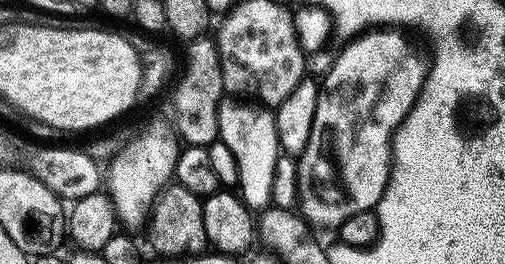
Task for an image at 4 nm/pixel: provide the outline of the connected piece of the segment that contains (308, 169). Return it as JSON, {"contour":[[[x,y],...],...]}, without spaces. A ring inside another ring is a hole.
{"contour":[[[376,26],[371,30],[365,30],[349,39],[348,44],[336,56],[336,61],[328,68],[324,80],[320,84],[320,93],[318,94],[318,110],[314,114],[314,126],[310,132],[310,142],[306,144],[306,150],[301,152],[298,157],[298,172],[301,176],[298,186],[298,196],[304,200],[304,212],[302,216],[309,225],[321,224],[324,228],[339,229],[342,222],[346,222],[346,218],[350,218],[354,214],[362,214],[363,212],[371,212],[376,205],[380,203],[382,194],[388,185],[388,179],[392,173],[392,138],[396,131],[400,128],[400,124],[410,114],[410,110],[416,104],[416,99],[420,97],[420,92],[424,89],[424,83],[428,77],[429,61],[420,57],[420,52],[403,36],[403,31],[397,30],[392,26]]]}

